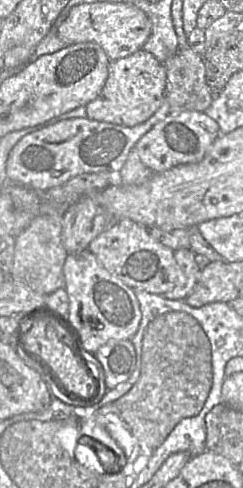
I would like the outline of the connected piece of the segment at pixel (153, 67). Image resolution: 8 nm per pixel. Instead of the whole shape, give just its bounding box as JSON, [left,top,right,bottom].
[84,50,166,127]

